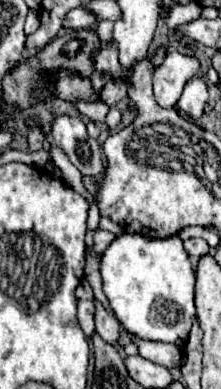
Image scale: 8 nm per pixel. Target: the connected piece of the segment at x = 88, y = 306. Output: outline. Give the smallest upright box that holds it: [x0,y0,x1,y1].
[77,300,95,338]

